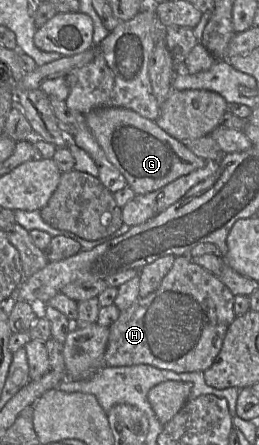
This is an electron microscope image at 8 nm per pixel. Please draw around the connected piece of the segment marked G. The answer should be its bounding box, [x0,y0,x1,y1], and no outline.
[84,107,206,195]

